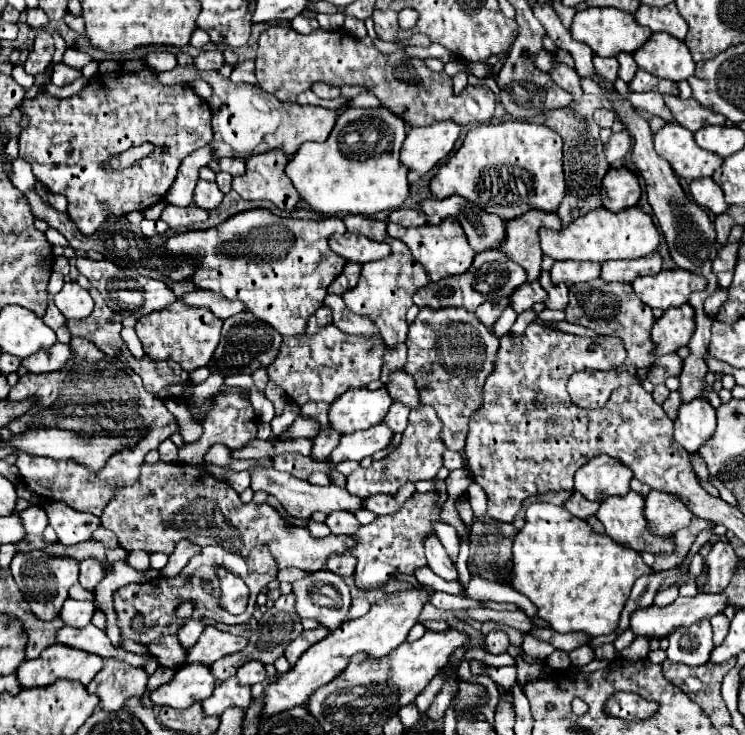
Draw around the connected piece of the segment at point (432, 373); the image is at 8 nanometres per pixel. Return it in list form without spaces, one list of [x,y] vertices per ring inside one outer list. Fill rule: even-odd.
[[[423,308],[423,310],[419,310],[415,322],[409,326],[407,348],[409,348],[409,352],[407,352],[407,362],[405,362],[403,370],[409,376],[413,376],[417,392],[419,392],[419,402],[433,406],[439,420],[443,422],[441,442],[445,444],[445,448],[461,452],[465,448],[469,416],[477,410],[477,404],[481,404],[481,388],[483,388],[489,372],[493,372],[493,360],[499,350],[499,338],[493,334],[491,328],[483,326],[473,312],[467,312],[465,308],[443,308],[443,310]],[[439,340],[441,342],[445,340],[445,352],[437,350]]]

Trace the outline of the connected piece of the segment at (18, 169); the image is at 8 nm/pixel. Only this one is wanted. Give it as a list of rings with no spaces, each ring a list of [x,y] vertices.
[[[23,158],[13,160],[13,178],[11,178],[11,182],[13,182],[13,185],[22,193],[34,189],[35,176],[32,173],[31,166],[29,166]]]

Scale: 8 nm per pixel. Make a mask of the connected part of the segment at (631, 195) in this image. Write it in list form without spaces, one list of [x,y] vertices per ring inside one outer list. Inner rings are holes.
[[[613,166],[603,178],[603,206],[607,210],[631,208],[641,198],[641,186],[637,176],[625,166]]]

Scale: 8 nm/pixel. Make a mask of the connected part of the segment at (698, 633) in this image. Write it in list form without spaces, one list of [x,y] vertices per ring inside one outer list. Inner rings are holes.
[[[709,620],[701,624],[693,624],[693,628],[681,628],[669,634],[667,656],[673,662],[681,662],[687,666],[701,666],[709,660],[713,650],[713,632]]]

